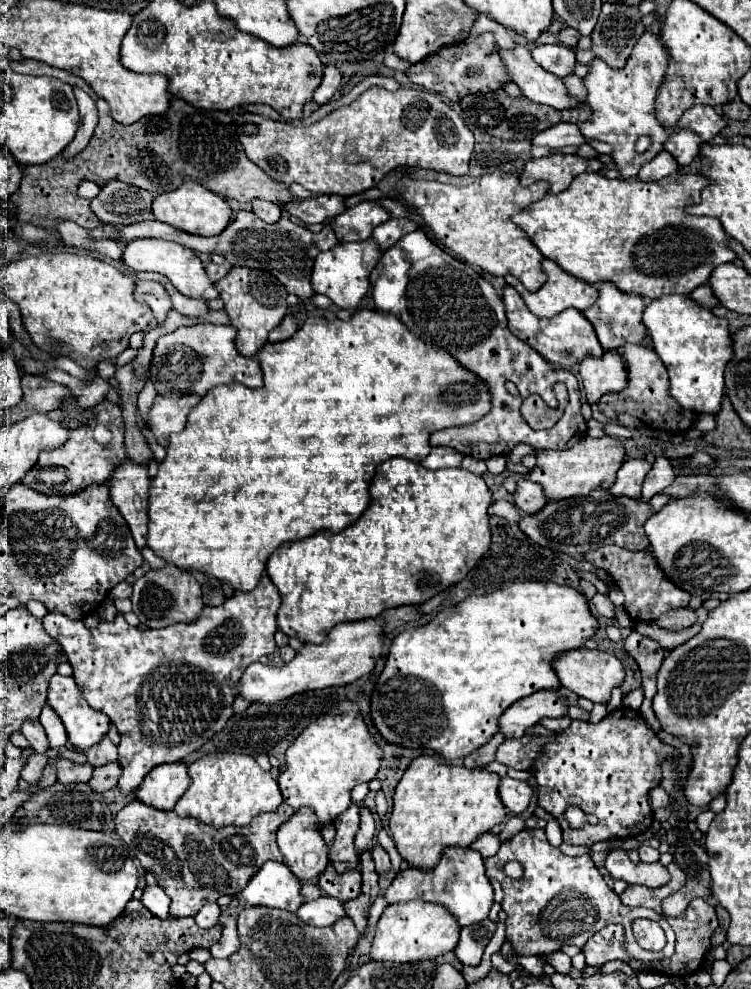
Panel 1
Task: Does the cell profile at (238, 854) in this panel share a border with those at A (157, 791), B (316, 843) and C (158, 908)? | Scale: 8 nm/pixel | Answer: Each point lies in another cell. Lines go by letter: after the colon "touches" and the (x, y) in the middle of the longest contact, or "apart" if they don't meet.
A: touches (152, 806)
B: touches (276, 839)
C: touches (168, 896)

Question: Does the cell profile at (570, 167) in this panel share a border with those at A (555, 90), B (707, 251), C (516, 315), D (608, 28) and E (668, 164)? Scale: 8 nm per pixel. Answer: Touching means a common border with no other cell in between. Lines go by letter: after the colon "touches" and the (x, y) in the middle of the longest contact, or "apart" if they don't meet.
A: apart
B: touches (571, 181)
C: apart
D: apart
E: apart

